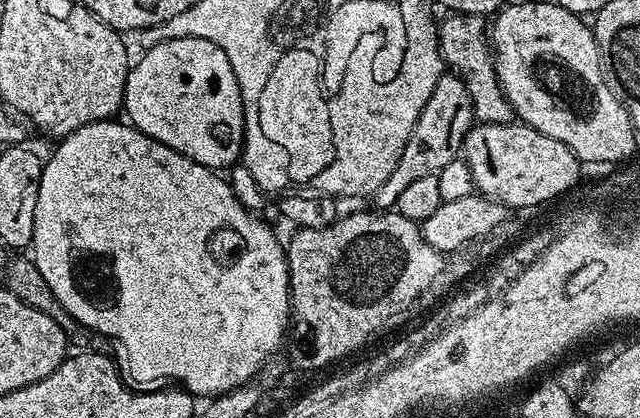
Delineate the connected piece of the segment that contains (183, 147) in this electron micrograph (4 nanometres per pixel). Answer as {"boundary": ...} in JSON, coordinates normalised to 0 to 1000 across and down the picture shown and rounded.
{"boundary":[[[267,91],[258,100],[248,100],[244,110],[233,110],[223,122],[219,141],[211,141],[209,156],[202,165],[197,211],[194,213],[192,270],[200,270],[198,289],[213,309],[220,311],[228,325],[272,354],[272,364],[284,364],[297,383],[303,383],[317,397],[327,397],[330,407],[344,411],[352,402],[361,402],[377,385],[381,356],[381,242],[378,220],[372,211],[372,182],[366,182],[366,163],[359,163],[359,144],[353,144],[353,124],[341,105],[334,105],[320,91]]]}

